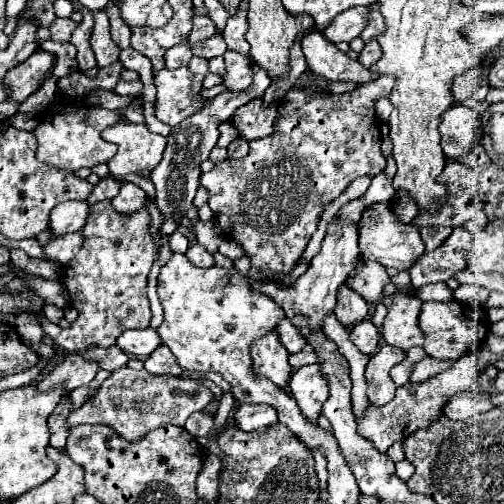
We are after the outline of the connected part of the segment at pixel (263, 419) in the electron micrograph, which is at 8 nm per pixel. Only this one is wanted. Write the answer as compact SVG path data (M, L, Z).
M241 404L235 410L235 424L245 432L257 430L257 428L267 428L277 422L279 422L277 410L267 404Z

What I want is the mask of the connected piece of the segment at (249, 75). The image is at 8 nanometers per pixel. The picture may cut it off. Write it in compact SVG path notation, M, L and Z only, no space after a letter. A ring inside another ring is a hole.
M225 52L225 66L227 66L227 74L223 76L223 84L229 90L245 90L251 80L253 80L253 64L251 58L239 52Z

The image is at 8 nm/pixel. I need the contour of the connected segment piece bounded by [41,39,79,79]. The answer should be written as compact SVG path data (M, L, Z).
M47 40L41 45L48 52L57 53L57 62L53 75L61 78L79 70L76 61L77 50L70 42L59 43Z

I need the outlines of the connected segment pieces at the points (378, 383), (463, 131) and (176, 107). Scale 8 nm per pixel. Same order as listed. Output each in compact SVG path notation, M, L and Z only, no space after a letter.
M381 346L367 364L365 378L367 378L367 398L373 406L383 406L395 396L395 382L389 376L389 370L405 358L405 352L393 346Z
M455 104L443 112L439 132L445 158L449 162L455 162L469 152L475 140L475 132L481 132L481 116L473 108Z
M177 68L177 70L161 70L155 74L155 86L157 86L157 112L155 116L175 126L183 118L193 116L203 108L209 100L201 98L201 94L193 94L193 74L189 68Z

